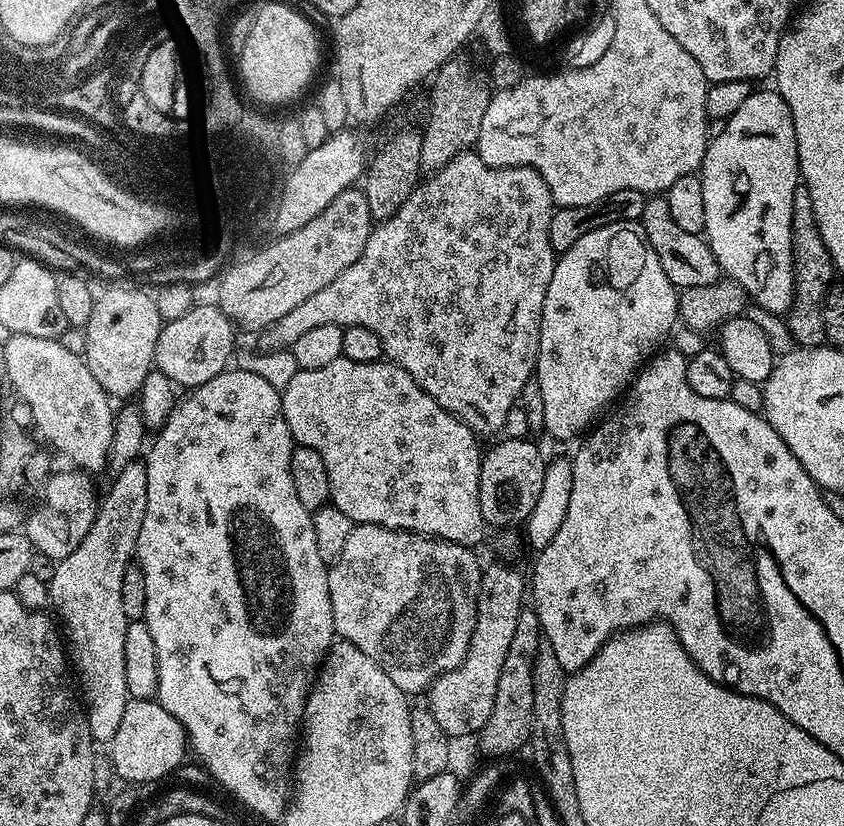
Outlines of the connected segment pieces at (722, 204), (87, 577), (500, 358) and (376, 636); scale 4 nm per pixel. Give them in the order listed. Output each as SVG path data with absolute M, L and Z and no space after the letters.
M753 90L748 95L746 102L734 110L734 114L728 120L723 121L720 133L713 135L708 141L708 149L704 155L704 161L698 169L700 181L702 182L702 198L706 202L706 226L703 235L708 241L708 249L714 254L714 258L720 263L721 273L727 279L738 282L742 290L747 292L753 301L756 300L764 308L772 308L779 300L787 301L796 294L796 274L792 267L792 215L794 214L794 194L801 183L800 167L798 166L798 148L794 138L794 118L790 118L790 106L780 97L775 90L760 92Z
M140 458L132 460L119 468L115 475L108 493L105 496L103 493L99 501L93 525L87 530L85 538L78 543L78 548L72 554L56 561L54 578L48 581L50 604L53 609L56 607L58 620L60 615L59 623L66 637L70 664L78 677L78 688L82 693L82 707L88 717L90 734L97 745L107 745L112 741L130 699L126 690L126 630L130 622L126 618L126 610L122 610L122 578L133 563L138 530L142 530L142 518L146 518L145 461Z
M469 150L450 158L446 166L442 166L427 178L421 179L416 188L402 206L390 218L379 221L373 227L370 238L366 238L366 248L362 254L358 254L358 260L352 266L346 266L330 286L322 286L318 294L310 294L302 306L294 306L290 314L282 314L278 322L271 324L269 328L263 329L259 337L261 349L291 349L302 334L314 330L317 326L330 326L337 324L338 327L345 329L350 326L366 326L366 330L374 330L378 334L378 342L382 342L384 347L384 356L391 363L397 364L438 406L442 406L447 412L453 412L466 425L476 433L477 437L484 436L495 437L503 433L506 414L517 407L522 388L527 380L534 376L536 363L538 362L538 350L540 349L540 323L542 322L542 306L546 302L546 286L550 286L550 278L554 274L558 256L552 251L550 246L550 218L554 211L550 186L538 174L538 170L526 166L514 166L513 168L495 168L486 166L482 158L475 152Z
M377 524L353 526L350 530L350 538L346 538L346 546L342 546L342 554L337 560L331 561L328 569L328 590L330 606L334 614L336 636L358 646L358 650L362 650L362 654L366 654L366 658L374 658L374 662L378 662L378 666L382 666L382 670L386 670L386 674L390 674L390 682L394 682L394 686L398 686L398 690L402 690L406 694L427 693L440 675L454 670L463 661L471 635L474 634L482 571L482 563L480 564L479 558L474 553L472 548L463 548L461 544L455 544L449 540L438 540L434 536L424 536L421 532L403 532L393 528L383 528Z

